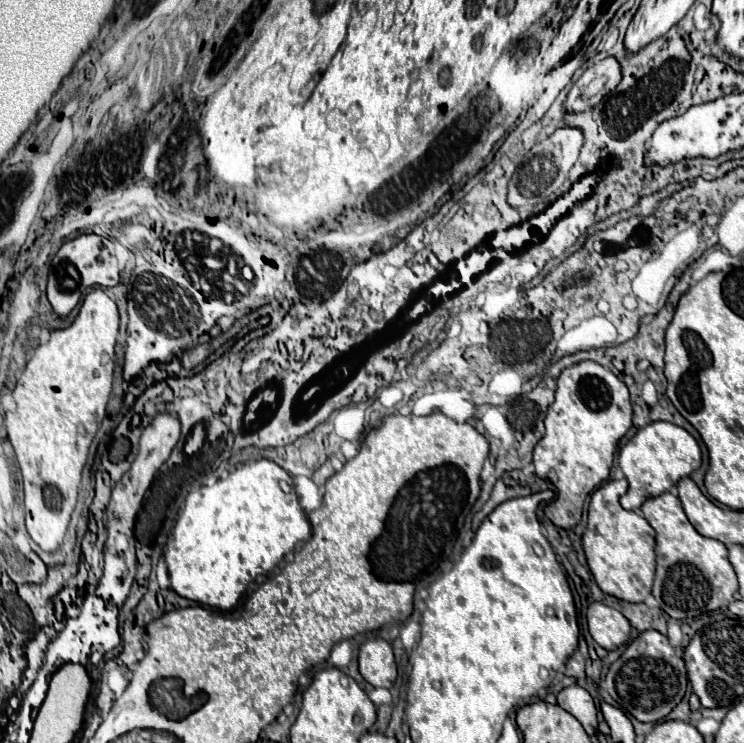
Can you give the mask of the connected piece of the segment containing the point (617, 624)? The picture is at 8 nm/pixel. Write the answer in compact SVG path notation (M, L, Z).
M592 603L586 619L590 635L606 651L614 651L630 639L630 623L618 609L612 609L604 603Z

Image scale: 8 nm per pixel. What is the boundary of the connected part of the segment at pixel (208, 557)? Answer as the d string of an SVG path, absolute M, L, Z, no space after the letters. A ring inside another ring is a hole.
M260 459L244 463L226 479L216 481L212 487L200 487L186 497L186 507L174 525L172 541L164 549L172 591L200 605L230 611L253 578L268 574L296 543L310 537L310 523L298 505L298 497L294 493L284 493L278 487L280 479L290 479L290 475L274 461Z

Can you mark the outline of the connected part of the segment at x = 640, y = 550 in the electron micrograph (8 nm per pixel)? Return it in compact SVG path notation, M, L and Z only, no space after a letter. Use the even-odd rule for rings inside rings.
M608 481L590 496L588 522L582 535L582 547L587 565L598 583L598 587L618 599L630 603L642 603L652 589L656 555L654 555L654 529L650 523L634 513L626 511L618 499L628 489L628 481Z

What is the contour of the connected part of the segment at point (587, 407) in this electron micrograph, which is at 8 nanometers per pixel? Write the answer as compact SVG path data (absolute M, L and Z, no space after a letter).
M580 361L580 363L564 369L556 383L558 383L556 399L548 407L548 413L544 419L546 433L534 447L534 465L536 465L536 475L540 479L552 481L556 487L556 501L552 501L544 509L546 517L556 527L572 529L582 517L582 507L584 507L584 501L590 495L590 491L596 489L604 479L608 479L618 441L632 427L632 405L630 405L628 387L610 369L606 369L594 361Z

